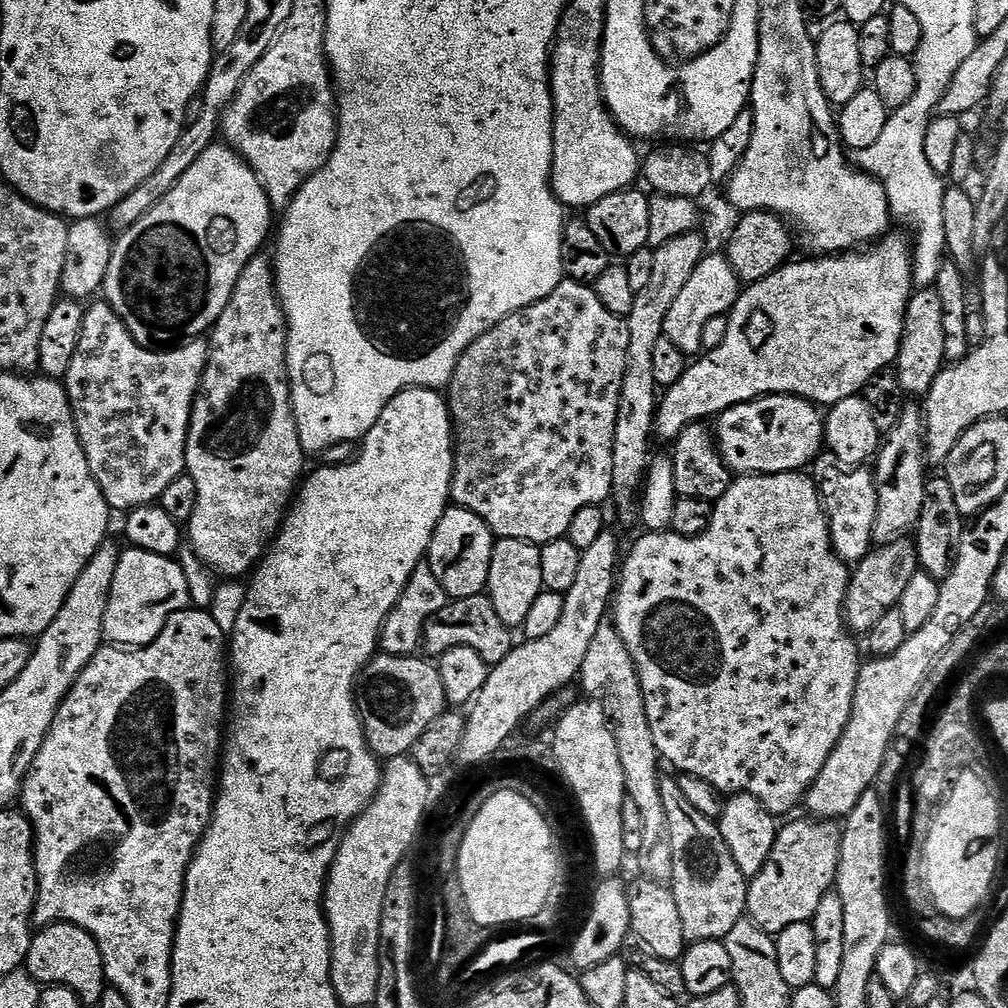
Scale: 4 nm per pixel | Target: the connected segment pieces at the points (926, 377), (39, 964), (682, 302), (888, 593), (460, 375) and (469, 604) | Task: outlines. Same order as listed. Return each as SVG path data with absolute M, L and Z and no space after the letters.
M935 287L913 291L906 312L900 353L894 365L898 382L902 382L902 390L912 398L927 396L930 386L934 386L934 378L938 378L938 374L946 366L945 354L946 333L942 323L942 298L938 298Z
M45 924L32 937L26 971L41 986L65 984L85 1006L99 1005L106 987L104 959L98 942L86 930L73 924Z
M704 255L702 262L698 262L698 270L690 274L686 286L680 291L674 306L670 306L670 311L666 314L665 338L674 342L674 346L678 346L678 350L682 350L685 356L699 357L702 352L702 330L706 330L706 322L710 322L710 318L727 316L736 305L736 299L740 297L741 291L742 285L734 274L727 255Z
M901 538L892 544L873 547L868 557L861 560L850 572L848 593L844 599L847 627L856 634L869 633L888 611L899 605L910 578L914 578L919 566L920 559L916 557L916 546L911 539Z
M564 279L546 298L502 318L486 334L482 334L462 354L456 363L452 381L446 385L448 409L452 415L452 430L456 446L456 465L452 475L453 505L470 510L486 522L493 537L509 540L518 538L537 546L551 540L565 539L574 514L586 506L603 505L612 494L612 467L614 466L614 422L618 418L618 398L622 394L622 378L626 374L626 354L630 346L627 323L610 314L598 298L595 287Z
M481 594L461 600L449 599L448 605L438 610L434 618L430 618L424 631L422 648L429 657L439 658L446 654L446 650L454 650L458 646L470 646L478 650L478 654L482 654L484 661L491 666L502 662L502 658L510 654L514 646L512 636L514 636L513 629L505 626L502 618L498 618L498 610L494 610L494 602L487 594Z

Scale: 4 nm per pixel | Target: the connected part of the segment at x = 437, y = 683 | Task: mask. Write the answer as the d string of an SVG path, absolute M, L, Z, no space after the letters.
M377 654L360 673L356 686L356 708L364 727L364 736L372 752L385 761L407 756L426 734L426 726L449 707L446 690L442 690L442 674L431 659L415 656Z

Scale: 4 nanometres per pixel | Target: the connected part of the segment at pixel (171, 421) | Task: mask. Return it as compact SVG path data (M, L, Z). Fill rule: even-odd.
M99 302L100 304L89 303L84 309L84 321L82 322L82 338L78 338L78 351L74 354L74 359L70 362L68 375L64 377L62 383L68 389L70 406L74 414L76 429L82 442L82 450L86 454L86 462L90 466L90 474L98 482L102 494L106 498L109 509L116 508L121 514L127 514L133 508L141 508L144 504L155 504L159 501L162 490L174 482L174 478L185 475L186 469L186 442L188 441L188 427L192 417L192 407L196 401L196 395L200 392L200 383L204 377L204 371L208 365L209 341L204 338L189 340L179 346L173 346L167 350L153 350L143 348L135 338L126 330L126 326L118 318L118 314L108 303Z

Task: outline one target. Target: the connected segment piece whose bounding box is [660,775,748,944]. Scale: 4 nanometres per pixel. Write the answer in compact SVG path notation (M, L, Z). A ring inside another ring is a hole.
M665 775L660 781L662 802L666 809L666 819L670 821L670 835L674 846L674 874L670 887L674 894L674 902L678 902L678 914L682 918L682 934L685 941L697 944L707 940L724 940L738 922L745 919L748 910L748 881L744 879L742 870L734 863L726 842L722 842L719 823L706 814L701 814L686 798L679 779L675 775Z

